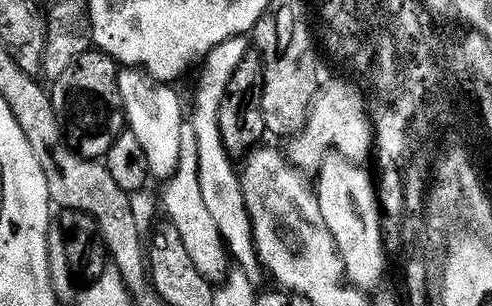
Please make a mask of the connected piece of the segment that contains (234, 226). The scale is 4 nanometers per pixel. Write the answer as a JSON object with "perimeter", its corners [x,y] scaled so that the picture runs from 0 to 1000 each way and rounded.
{"perimeter":[[[498,114],[474,118],[423,163],[409,199],[411,225],[402,235],[402,291],[394,301],[394,356],[382,366],[382,415],[398,438],[398,529],[407,569],[407,647],[415,647],[415,673],[423,673],[423,699],[439,725],[451,768],[459,820],[474,859],[500,892],[508,918],[522,918],[528,866],[524,827],[516,817],[516,781],[508,761],[508,716],[496,673],[492,611],[484,595],[486,565],[467,539],[470,507],[459,493],[447,451],[447,333],[459,317],[463,268],[472,268],[472,242],[488,216],[488,190],[510,167],[512,144]]]}

